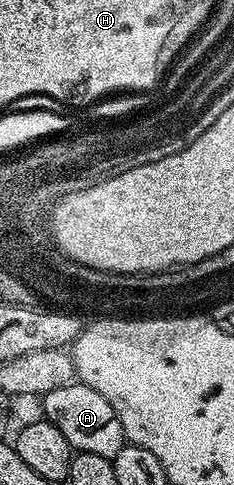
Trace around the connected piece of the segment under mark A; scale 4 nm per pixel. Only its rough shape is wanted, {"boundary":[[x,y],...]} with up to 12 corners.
{"boundary":[[81,382],[42,396],[76,452],[111,459],[125,445],[113,405]]}

